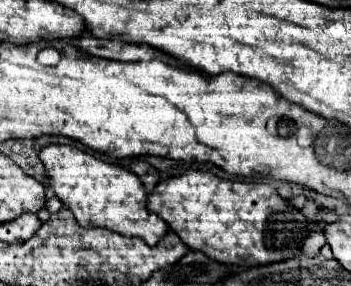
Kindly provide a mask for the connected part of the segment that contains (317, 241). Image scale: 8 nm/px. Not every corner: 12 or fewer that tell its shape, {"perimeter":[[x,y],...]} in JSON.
{"perimeter":[[311,232],[301,254],[317,256],[325,244],[325,234]]}

